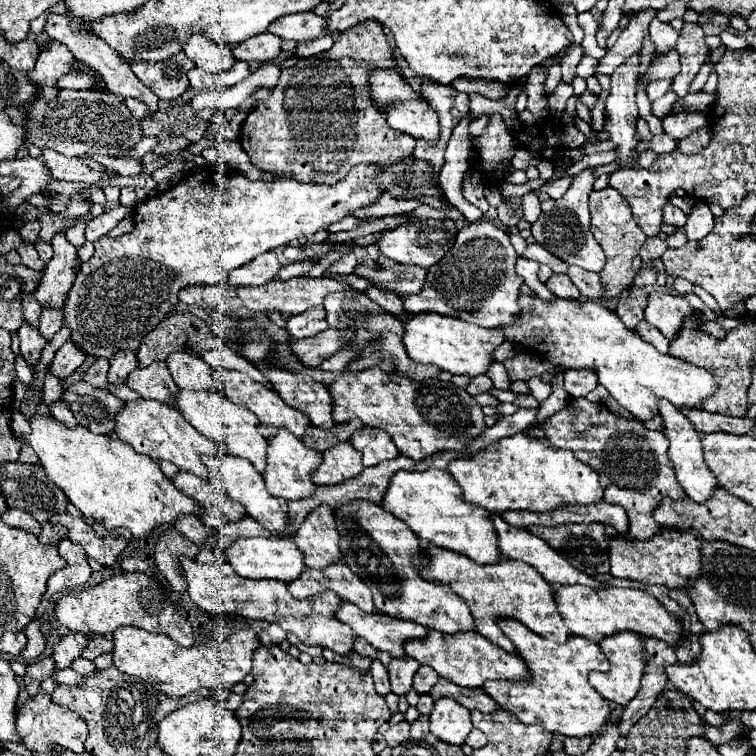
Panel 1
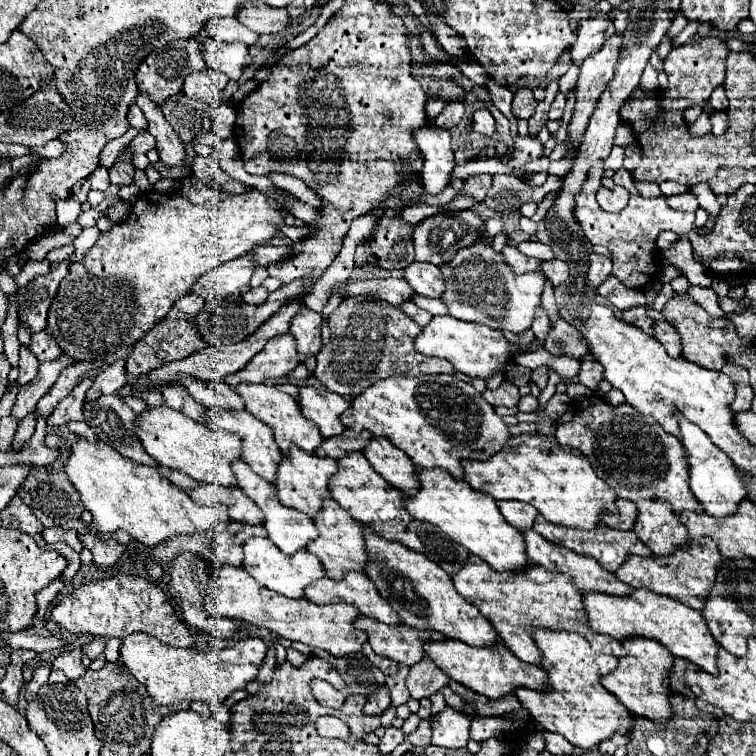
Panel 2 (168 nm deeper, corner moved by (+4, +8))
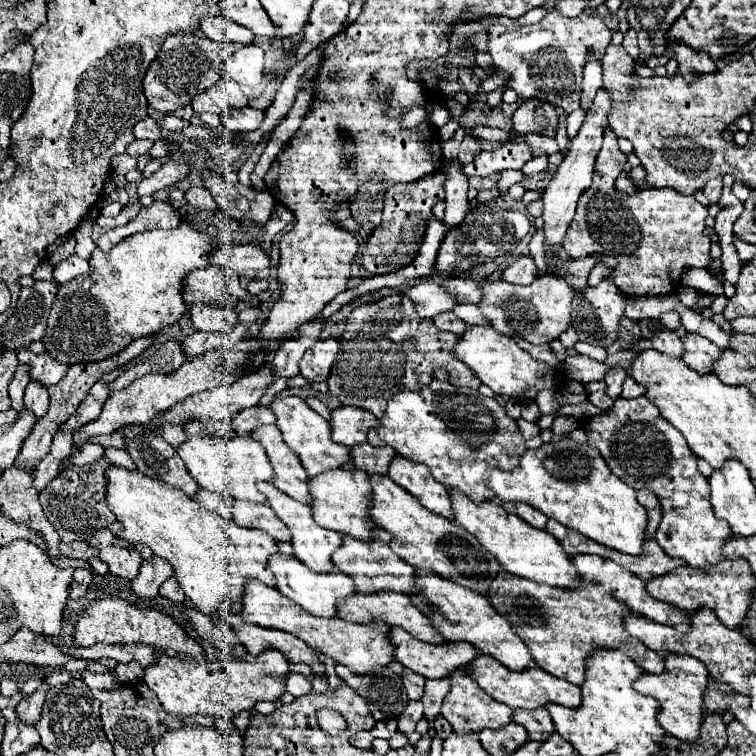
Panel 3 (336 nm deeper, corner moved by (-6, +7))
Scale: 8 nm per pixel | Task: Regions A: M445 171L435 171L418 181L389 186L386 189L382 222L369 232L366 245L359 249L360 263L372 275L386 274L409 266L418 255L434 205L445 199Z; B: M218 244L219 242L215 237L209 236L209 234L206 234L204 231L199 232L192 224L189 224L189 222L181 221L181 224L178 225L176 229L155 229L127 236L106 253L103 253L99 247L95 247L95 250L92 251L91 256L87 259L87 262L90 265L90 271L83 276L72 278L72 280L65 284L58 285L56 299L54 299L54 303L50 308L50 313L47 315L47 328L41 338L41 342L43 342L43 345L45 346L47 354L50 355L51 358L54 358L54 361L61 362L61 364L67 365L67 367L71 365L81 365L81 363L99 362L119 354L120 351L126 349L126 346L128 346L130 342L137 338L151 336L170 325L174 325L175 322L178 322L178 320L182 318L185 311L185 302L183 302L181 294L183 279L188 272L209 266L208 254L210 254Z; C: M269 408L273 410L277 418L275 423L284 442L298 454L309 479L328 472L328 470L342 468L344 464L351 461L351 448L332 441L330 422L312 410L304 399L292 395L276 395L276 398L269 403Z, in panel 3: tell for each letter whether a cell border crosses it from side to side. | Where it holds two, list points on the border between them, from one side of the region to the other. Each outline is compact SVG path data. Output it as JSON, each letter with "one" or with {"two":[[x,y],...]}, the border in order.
{"A":"one","B":"one","C":"one"}

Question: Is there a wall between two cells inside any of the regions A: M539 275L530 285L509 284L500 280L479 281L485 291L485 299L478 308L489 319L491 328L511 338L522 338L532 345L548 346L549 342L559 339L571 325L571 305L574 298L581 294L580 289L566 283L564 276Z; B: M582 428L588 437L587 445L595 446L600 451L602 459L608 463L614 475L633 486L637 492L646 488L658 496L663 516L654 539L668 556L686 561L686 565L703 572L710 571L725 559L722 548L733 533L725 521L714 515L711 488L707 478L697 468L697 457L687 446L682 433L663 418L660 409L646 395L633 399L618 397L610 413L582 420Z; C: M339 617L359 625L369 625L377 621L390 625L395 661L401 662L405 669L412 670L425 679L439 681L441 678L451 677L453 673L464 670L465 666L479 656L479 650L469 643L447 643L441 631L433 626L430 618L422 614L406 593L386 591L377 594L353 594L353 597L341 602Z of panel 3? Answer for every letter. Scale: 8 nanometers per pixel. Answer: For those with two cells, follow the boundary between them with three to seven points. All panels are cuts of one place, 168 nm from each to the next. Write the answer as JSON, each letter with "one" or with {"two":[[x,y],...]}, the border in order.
{"A":"one","B":"one","C":{"two":[[391,627],[397,626],[402,628],[414,637],[429,643],[443,644],[445,641]]}}

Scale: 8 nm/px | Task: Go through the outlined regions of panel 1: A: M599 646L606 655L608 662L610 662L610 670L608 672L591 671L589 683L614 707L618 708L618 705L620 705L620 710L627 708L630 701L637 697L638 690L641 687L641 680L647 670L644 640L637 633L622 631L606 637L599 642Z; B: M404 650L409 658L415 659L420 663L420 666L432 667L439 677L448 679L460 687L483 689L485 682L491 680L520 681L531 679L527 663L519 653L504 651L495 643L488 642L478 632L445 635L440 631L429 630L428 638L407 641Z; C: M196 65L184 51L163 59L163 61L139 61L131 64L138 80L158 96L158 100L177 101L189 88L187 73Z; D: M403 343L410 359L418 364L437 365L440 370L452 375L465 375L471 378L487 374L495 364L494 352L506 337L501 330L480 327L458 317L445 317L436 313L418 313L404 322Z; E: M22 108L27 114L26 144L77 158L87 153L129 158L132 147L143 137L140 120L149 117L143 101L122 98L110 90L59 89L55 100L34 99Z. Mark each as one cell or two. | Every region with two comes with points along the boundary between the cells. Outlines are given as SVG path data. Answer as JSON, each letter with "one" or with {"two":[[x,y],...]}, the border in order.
{"A":"one","B":"one","C":"one","D":"one","E":{"two":[[125,98],[123,103],[139,120]]}}

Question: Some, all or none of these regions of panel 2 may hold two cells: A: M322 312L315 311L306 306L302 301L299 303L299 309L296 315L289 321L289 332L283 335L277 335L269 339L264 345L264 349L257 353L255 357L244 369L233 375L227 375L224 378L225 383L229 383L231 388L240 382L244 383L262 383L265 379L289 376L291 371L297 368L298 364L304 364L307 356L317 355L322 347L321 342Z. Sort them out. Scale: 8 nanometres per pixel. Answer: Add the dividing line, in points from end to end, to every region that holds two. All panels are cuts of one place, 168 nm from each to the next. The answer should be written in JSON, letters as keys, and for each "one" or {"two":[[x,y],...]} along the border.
{"A":{"two":[[288,332],[295,340],[296,350],[301,363]]}}

